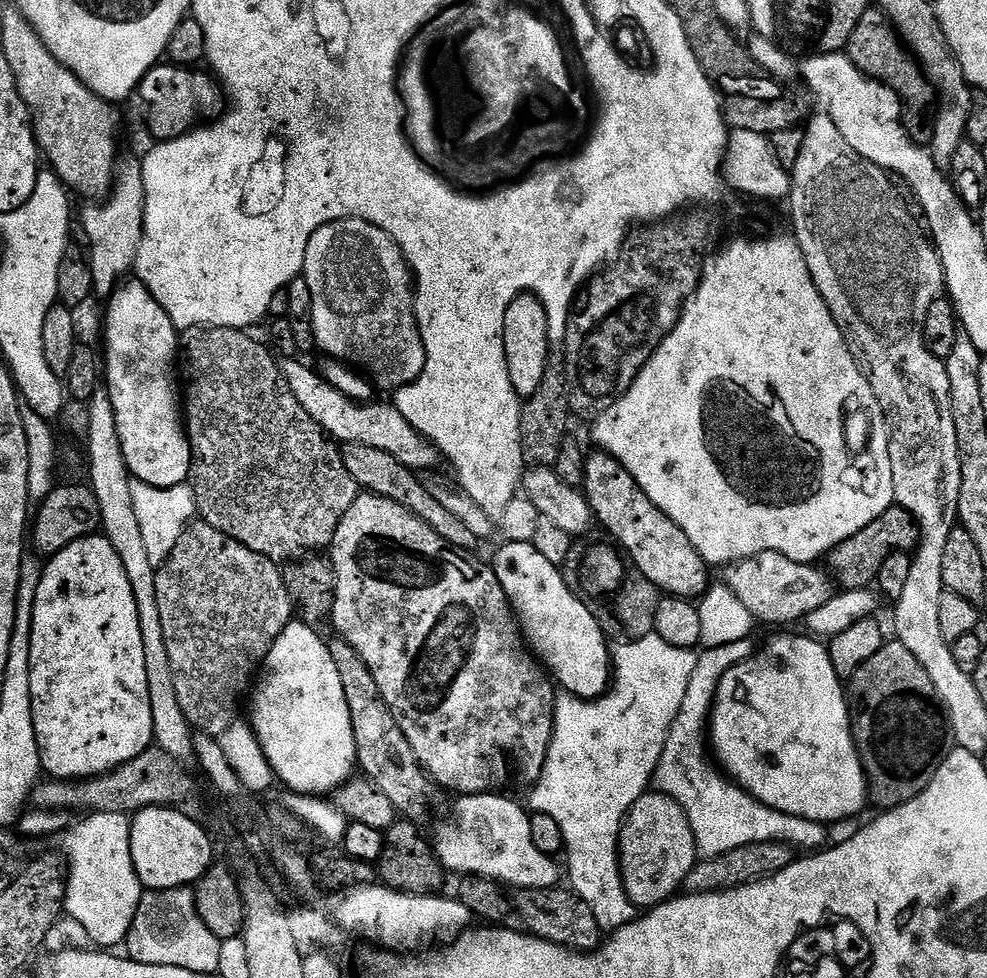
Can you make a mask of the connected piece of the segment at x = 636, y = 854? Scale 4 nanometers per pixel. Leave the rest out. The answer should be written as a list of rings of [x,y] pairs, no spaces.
[[[655,790],[645,792],[620,825],[618,857],[624,889],[637,909],[651,910],[673,899],[698,862],[694,834],[682,806]]]

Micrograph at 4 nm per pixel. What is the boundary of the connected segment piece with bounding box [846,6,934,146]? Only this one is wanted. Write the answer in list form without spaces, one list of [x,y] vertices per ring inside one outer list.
[[[869,7],[862,14],[854,32],[850,35],[846,54],[871,80],[893,88],[897,94],[902,94],[902,119],[909,136],[917,144],[924,146],[932,139],[931,123],[934,119],[934,92],[930,87],[924,69],[920,67],[915,55],[902,43],[895,31],[886,23],[886,17],[879,7]]]

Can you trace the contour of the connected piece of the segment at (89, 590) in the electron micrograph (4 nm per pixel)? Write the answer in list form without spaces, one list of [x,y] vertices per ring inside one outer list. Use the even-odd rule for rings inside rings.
[[[102,534],[84,536],[72,544],[67,544],[43,565],[38,582],[38,594],[34,598],[34,618],[30,638],[30,658],[28,659],[30,678],[30,698],[32,699],[32,721],[34,734],[40,751],[40,767],[53,780],[91,780],[93,776],[105,776],[118,766],[138,758],[148,748],[153,747],[154,714],[150,710],[150,682],[146,682],[146,650],[142,646],[142,626],[138,626],[138,602],[134,602],[134,590],[130,590],[130,578],[122,567],[122,558],[114,551],[114,546]]]

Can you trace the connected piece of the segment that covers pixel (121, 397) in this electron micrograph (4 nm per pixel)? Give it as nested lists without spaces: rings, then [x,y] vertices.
[[[138,278],[121,280],[106,304],[108,317],[104,320],[102,372],[106,377],[106,384],[109,384],[106,391],[112,399],[114,422],[118,428],[126,466],[141,484],[149,484],[155,488],[173,488],[188,480],[194,459],[192,443],[188,440],[186,425],[182,419],[182,396],[178,391],[178,376],[174,371],[178,364],[178,329],[170,322],[166,310],[162,310],[154,294],[150,294],[150,290]]]

